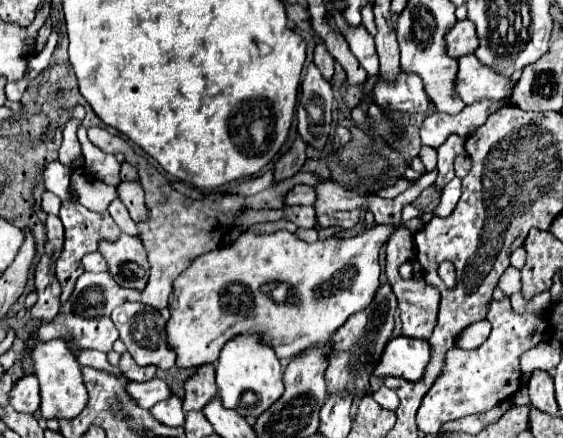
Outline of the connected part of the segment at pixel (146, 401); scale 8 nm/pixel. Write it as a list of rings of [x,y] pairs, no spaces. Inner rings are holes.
[[[149,380],[149,384],[137,384],[137,382],[129,382],[127,388],[129,396],[141,406],[141,408],[151,408],[153,404],[165,400],[171,396],[171,390],[167,388],[167,384],[163,380]]]

